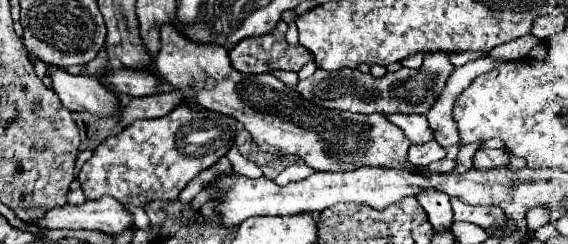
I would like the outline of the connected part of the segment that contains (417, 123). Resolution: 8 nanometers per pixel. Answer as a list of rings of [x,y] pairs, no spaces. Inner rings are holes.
[[[393,114],[393,116],[389,116],[389,120],[393,120],[393,124],[405,132],[405,136],[411,140],[411,144],[421,144],[427,140],[433,140],[433,132],[431,132],[425,116]]]

